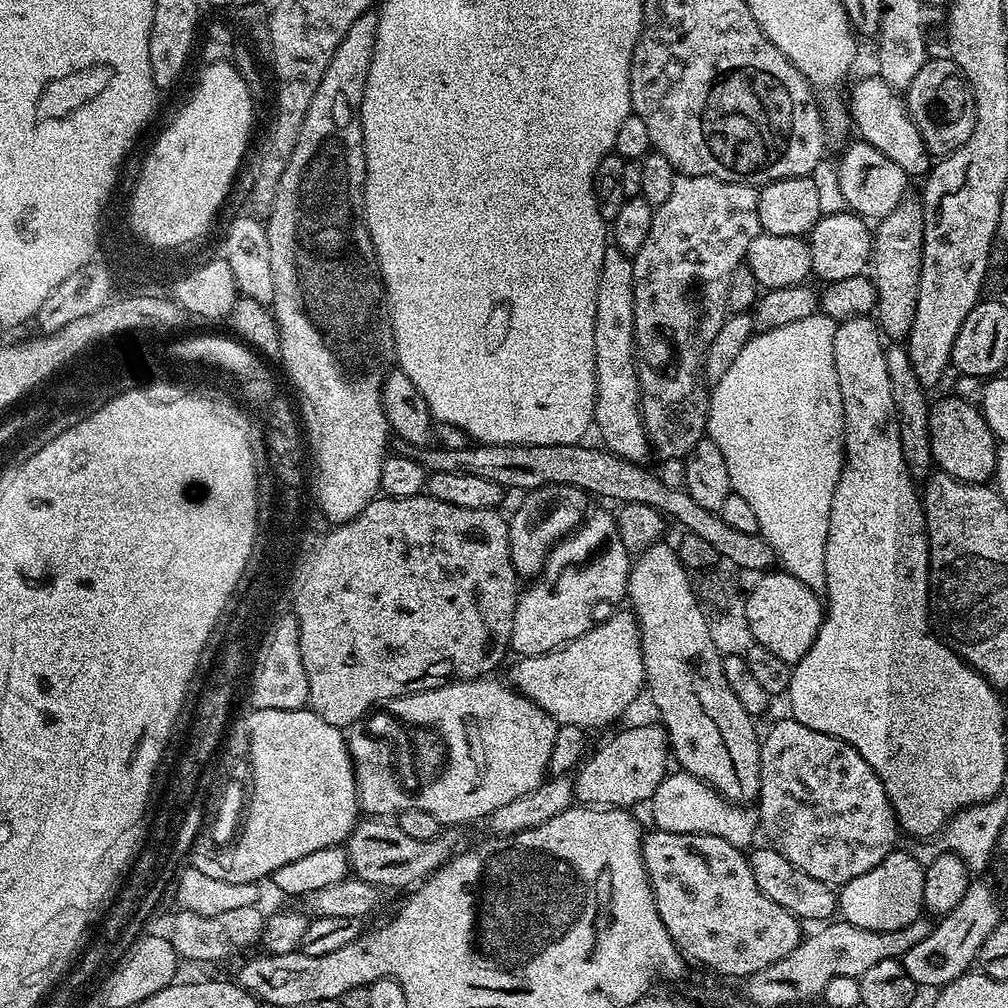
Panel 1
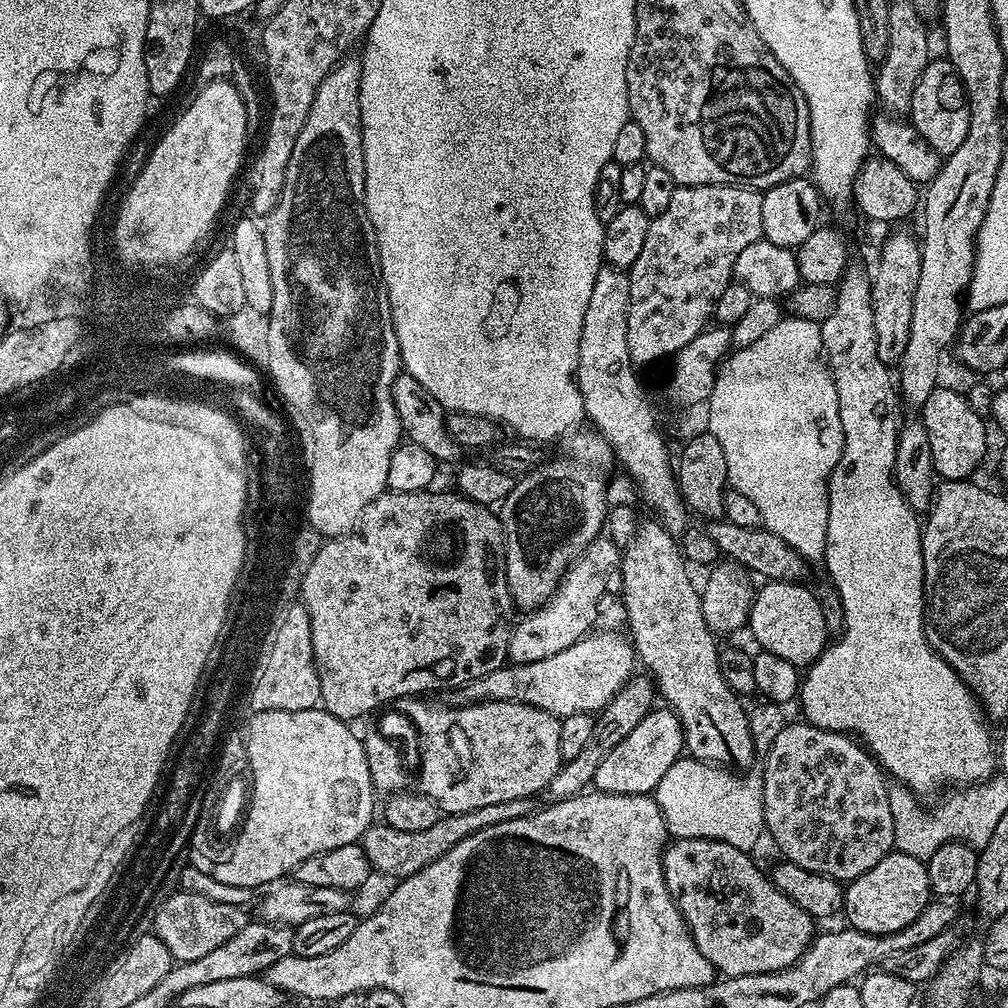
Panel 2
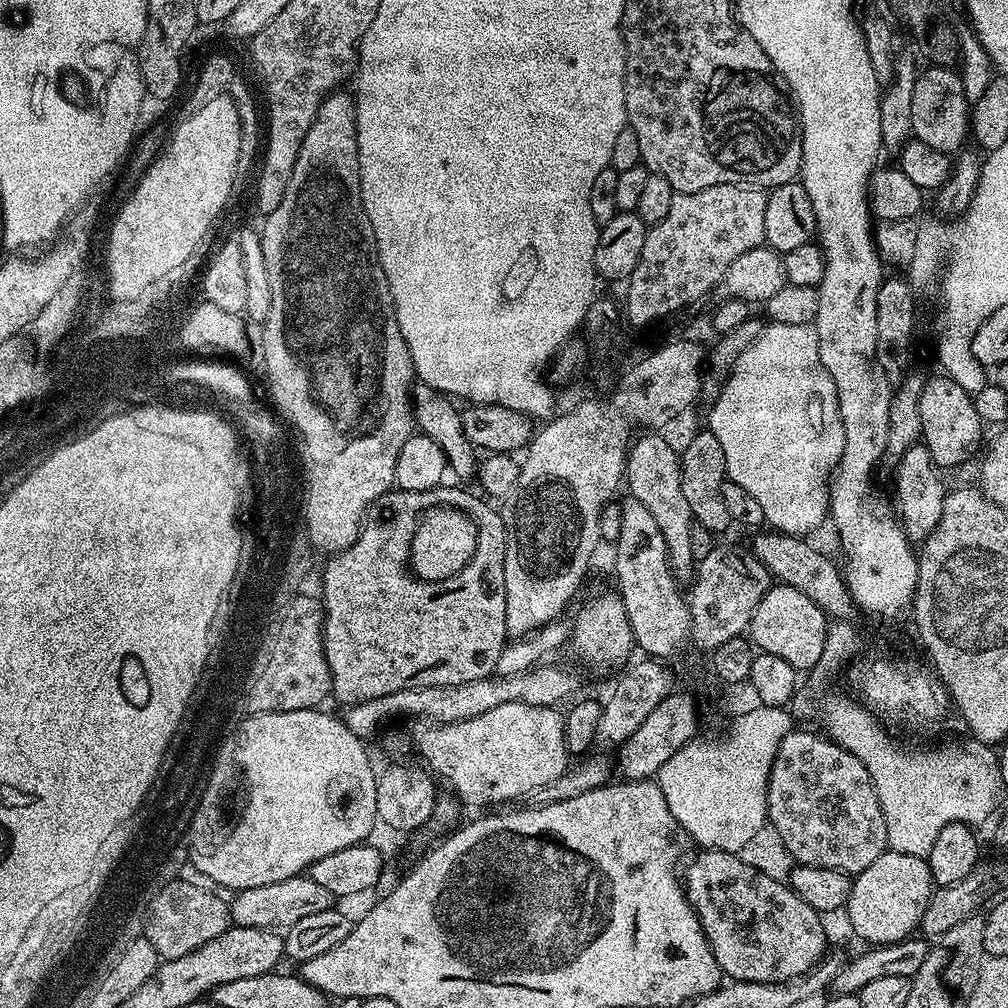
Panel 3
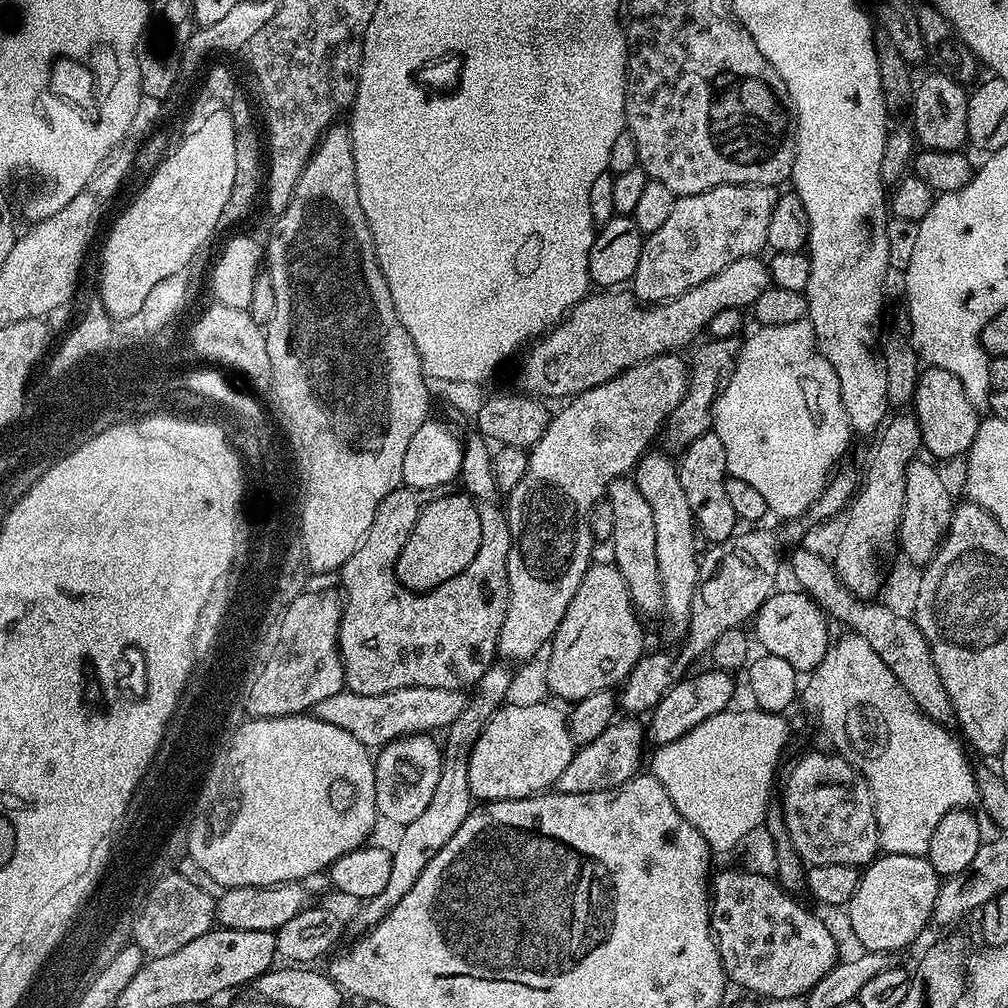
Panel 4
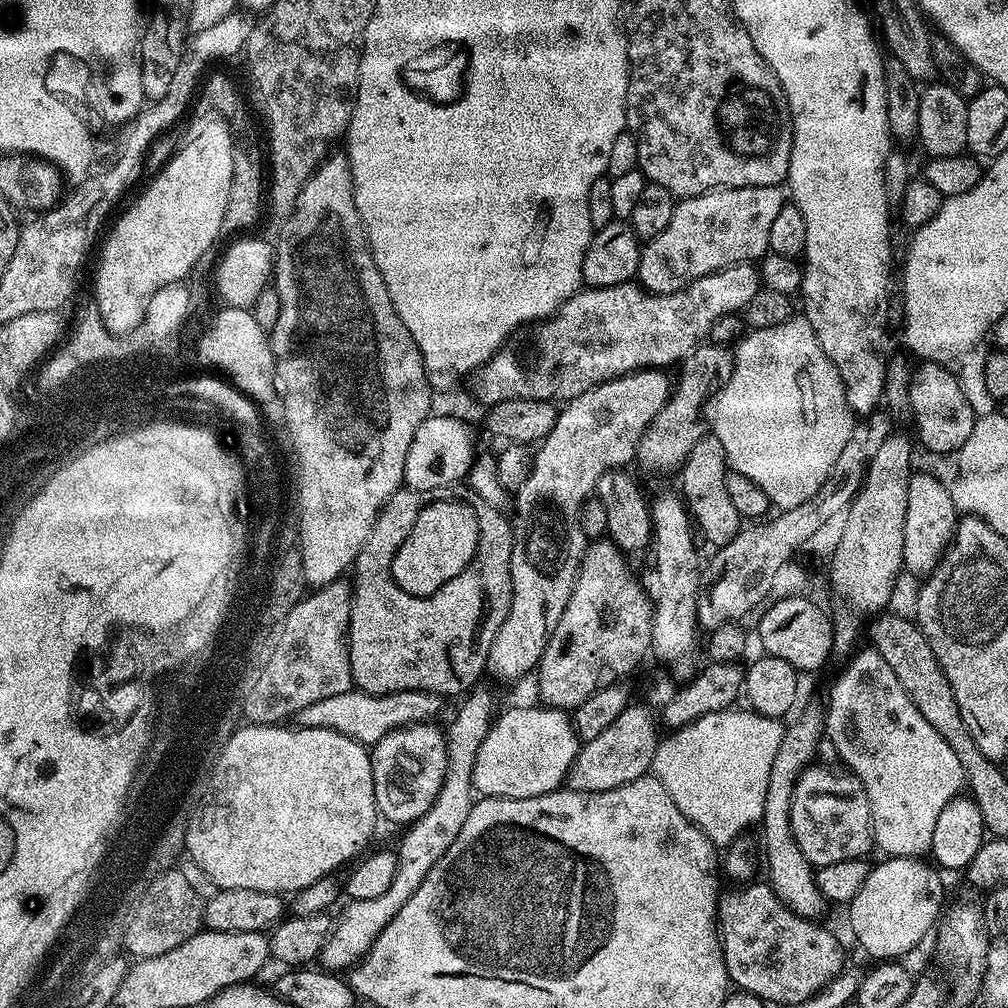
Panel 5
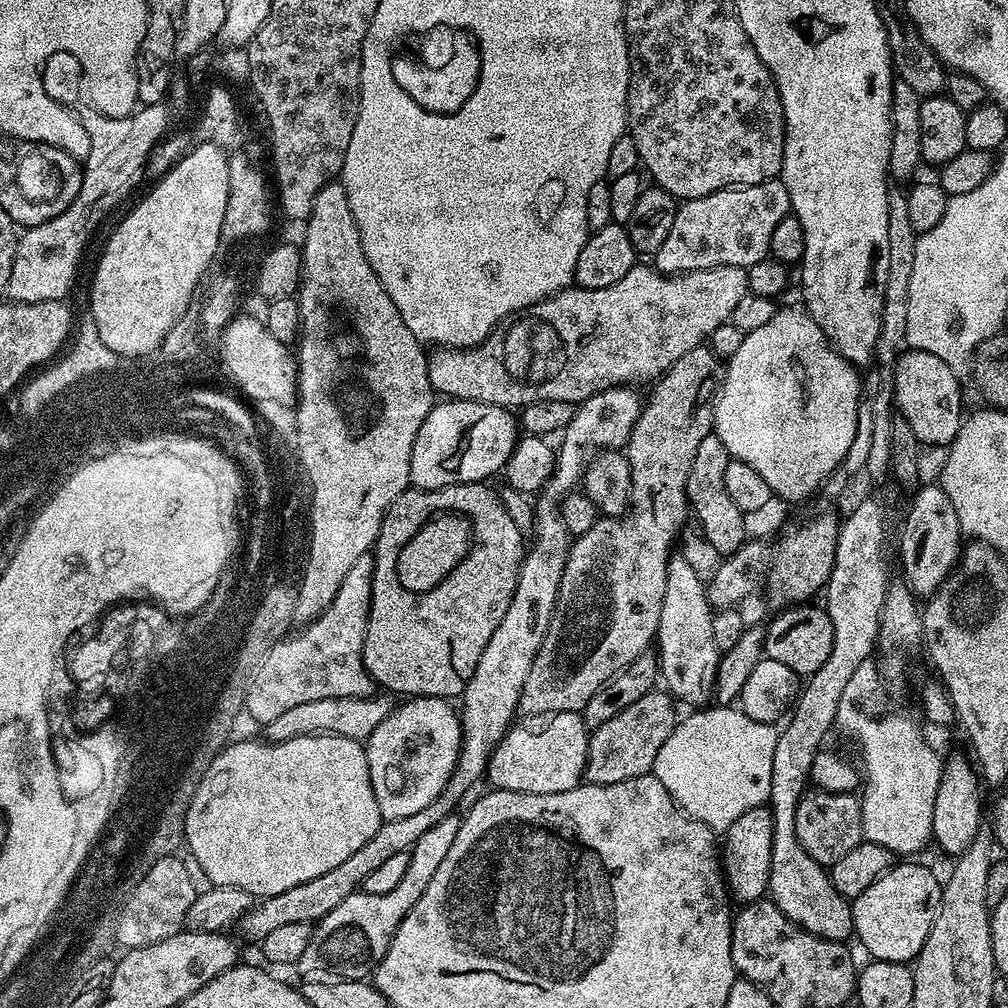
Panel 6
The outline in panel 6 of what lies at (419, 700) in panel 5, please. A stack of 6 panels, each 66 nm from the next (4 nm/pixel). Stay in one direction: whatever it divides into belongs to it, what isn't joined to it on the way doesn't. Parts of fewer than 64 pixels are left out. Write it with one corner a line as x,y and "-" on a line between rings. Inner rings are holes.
373,694
362,698
321,698
315,702
302,702
274,718
274,722
263,725
262,736
265,741
274,744
303,736
337,736
364,742
391,714
394,704
387,699
391,700
387,695

